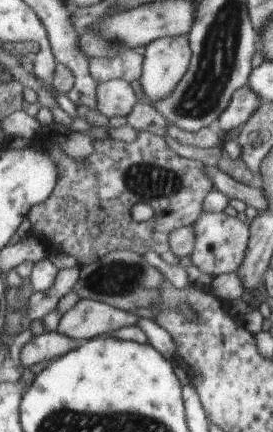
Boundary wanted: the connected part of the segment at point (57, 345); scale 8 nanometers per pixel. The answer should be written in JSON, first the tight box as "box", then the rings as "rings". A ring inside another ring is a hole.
{"box":[18,332,70,366],"rings":[[[45,332],[32,338],[20,349],[18,358],[23,366],[34,365],[43,360],[54,361],[68,353],[70,339],[58,332]]]}

